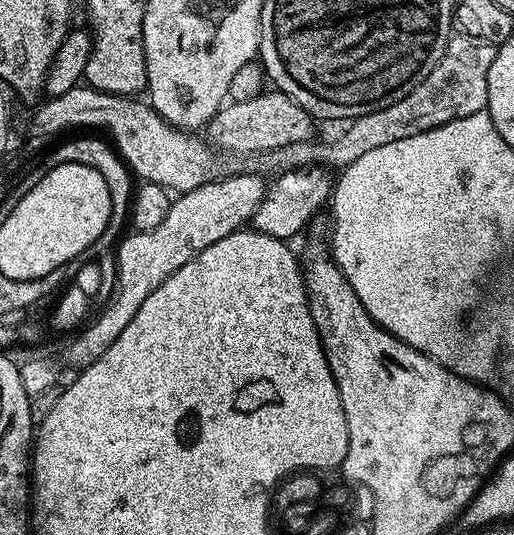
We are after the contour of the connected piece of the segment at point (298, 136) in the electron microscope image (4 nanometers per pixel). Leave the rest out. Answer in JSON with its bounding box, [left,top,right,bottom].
[204,89,311,155]

